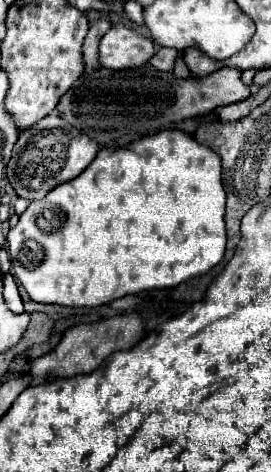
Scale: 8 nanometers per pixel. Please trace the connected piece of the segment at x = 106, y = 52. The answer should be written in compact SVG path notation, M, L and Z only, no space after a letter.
M115 24L99 44L99 64L109 70L137 68L153 54L155 44L149 36L121 24Z

